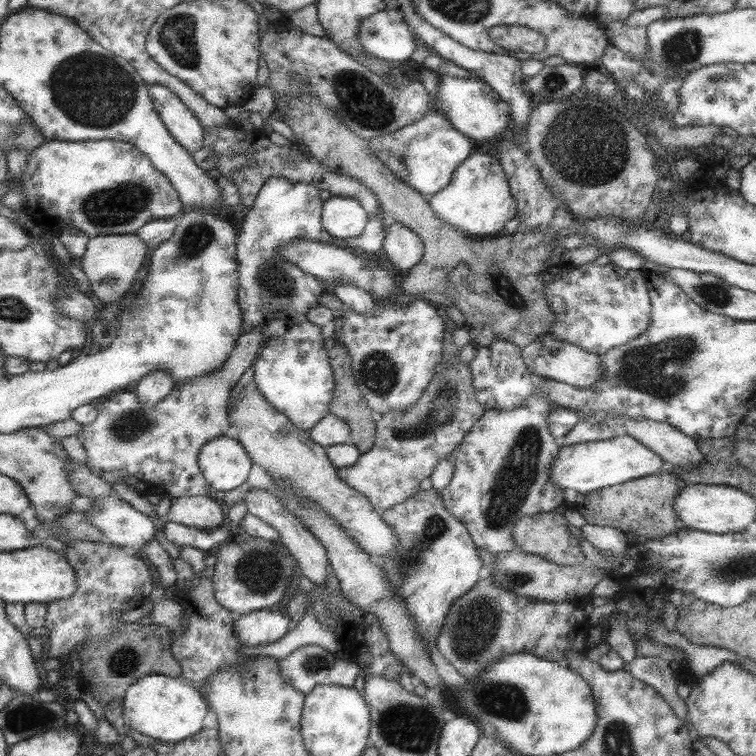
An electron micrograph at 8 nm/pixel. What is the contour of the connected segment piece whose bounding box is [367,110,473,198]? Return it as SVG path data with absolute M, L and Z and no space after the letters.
M429 110L413 124L367 142L371 156L375 156L387 170L391 170L399 182L407 184L423 198L435 196L451 182L455 168L467 160L467 156L471 156L471 144L473 140L455 130L449 120L437 110Z

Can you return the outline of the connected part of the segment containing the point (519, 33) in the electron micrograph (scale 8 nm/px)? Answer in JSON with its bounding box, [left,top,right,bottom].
[489,26,545,54]

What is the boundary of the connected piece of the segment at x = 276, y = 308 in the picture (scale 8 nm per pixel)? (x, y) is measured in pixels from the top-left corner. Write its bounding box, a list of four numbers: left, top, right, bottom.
[235,178,329,334]

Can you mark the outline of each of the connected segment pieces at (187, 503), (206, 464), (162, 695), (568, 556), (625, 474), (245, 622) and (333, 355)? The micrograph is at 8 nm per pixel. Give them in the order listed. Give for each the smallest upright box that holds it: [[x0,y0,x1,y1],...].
[[165,496,225,530],[197,438,251,492],[121,676,209,744],[511,512,583,566],[549,436,663,496],[231,610,289,646],[325,330,375,454]]

